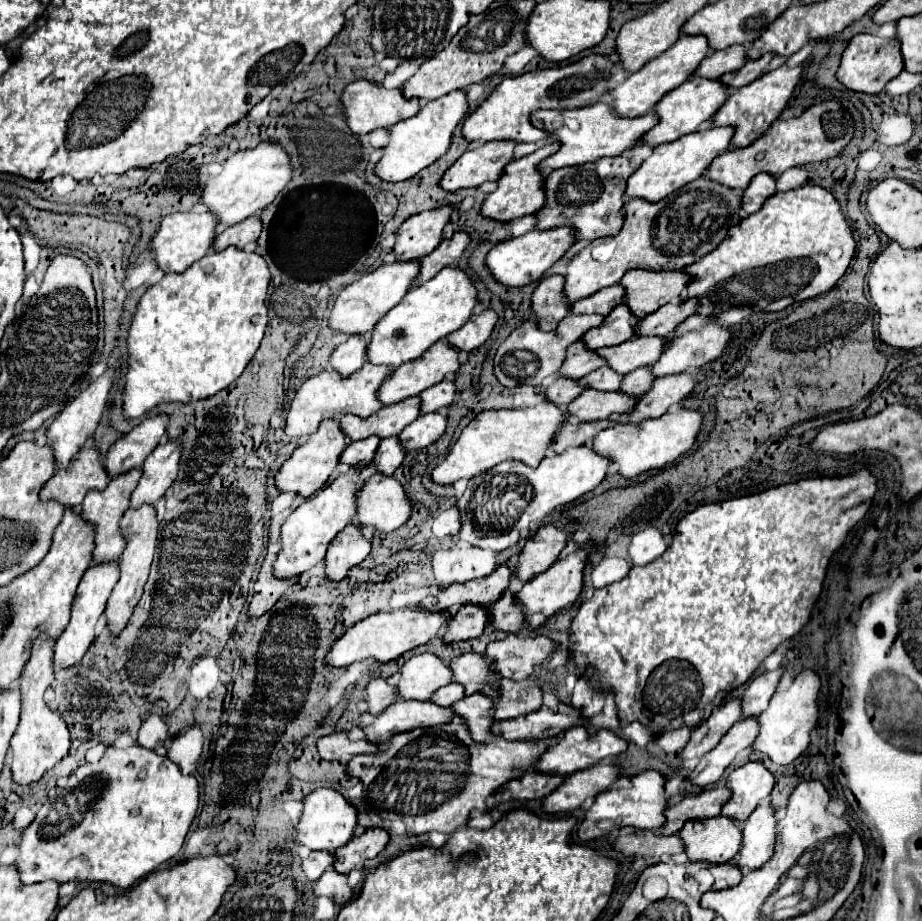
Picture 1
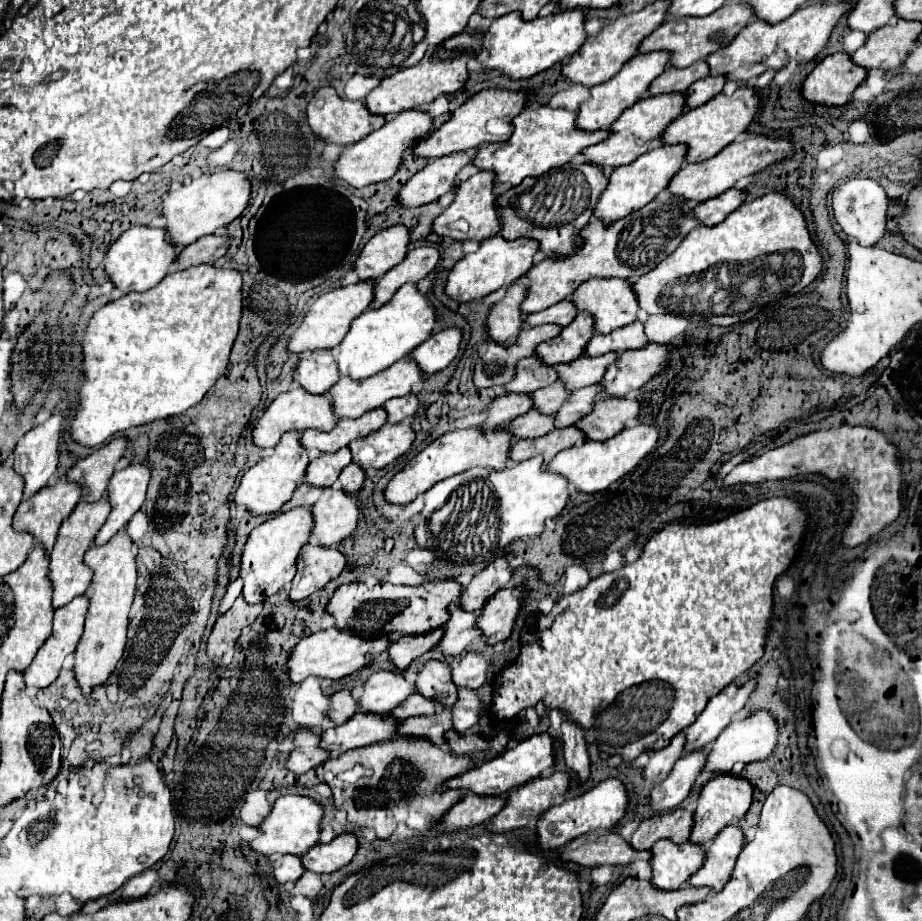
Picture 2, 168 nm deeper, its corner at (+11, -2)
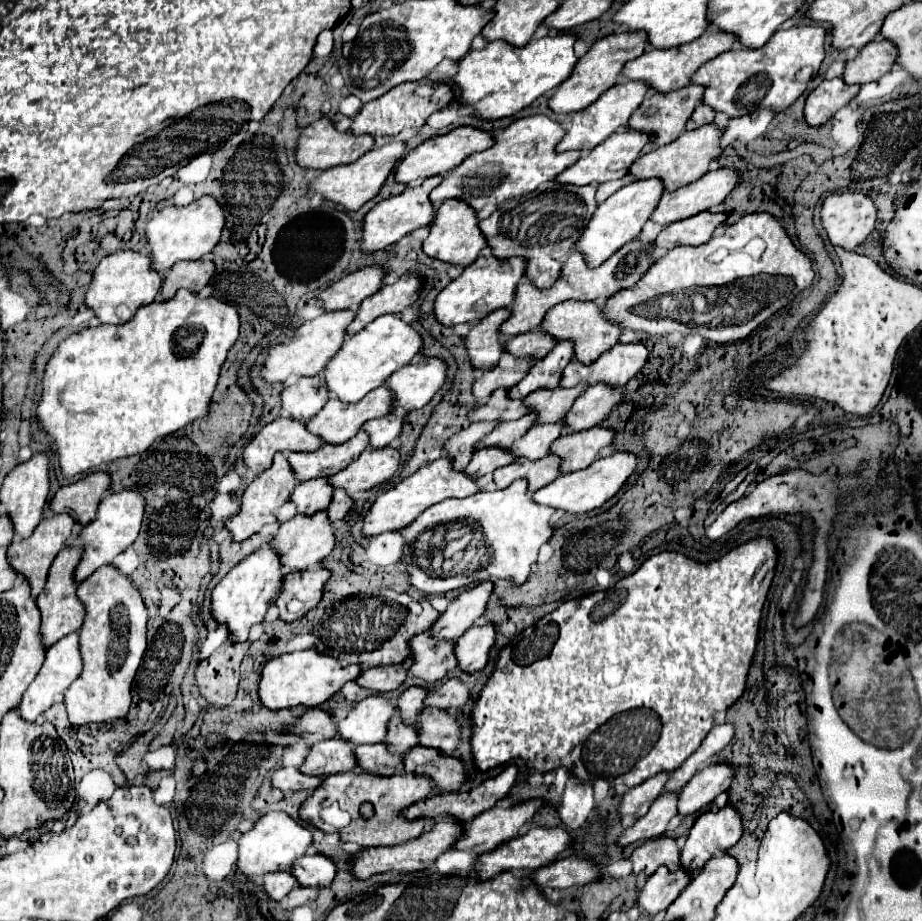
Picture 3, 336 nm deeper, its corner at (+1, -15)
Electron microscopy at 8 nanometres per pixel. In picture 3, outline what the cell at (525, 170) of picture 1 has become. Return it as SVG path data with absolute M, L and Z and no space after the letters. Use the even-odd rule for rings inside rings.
M450 199L444 201L440 205L440 209L436 211L432 223L430 223L430 235L428 239L422 243L422 251L428 257L440 259L444 263L450 265L460 265L466 267L470 263L474 263L474 259L478 257L478 253L486 249L486 239L482 239L482 233L478 231L478 219L476 219L476 211L472 207L468 207L462 201Z

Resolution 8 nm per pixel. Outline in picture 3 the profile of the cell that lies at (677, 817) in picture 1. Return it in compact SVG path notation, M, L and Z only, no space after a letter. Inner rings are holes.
M658 837L658 839L650 839L646 843L642 843L640 847L634 849L634 853L630 855L632 861L632 873L646 873L652 875L660 865L666 865L670 871L678 871L680 863L678 863L678 847L676 841L670 837Z

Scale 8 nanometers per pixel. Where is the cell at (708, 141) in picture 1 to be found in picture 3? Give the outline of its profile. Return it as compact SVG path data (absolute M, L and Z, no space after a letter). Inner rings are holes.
M644 179L644 181L634 181L630 185L624 185L620 191L610 195L604 203L600 203L590 217L590 223L586 225L584 233L580 239L574 243L576 251L584 255L584 261L588 267L598 267L602 265L614 251L618 251L622 245L632 241L642 225L650 219L654 213L654 203L662 197L662 183L660 179Z

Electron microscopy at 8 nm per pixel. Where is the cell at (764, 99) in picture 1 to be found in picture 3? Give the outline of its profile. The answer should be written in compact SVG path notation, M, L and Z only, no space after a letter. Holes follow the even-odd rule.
M714 123L706 127L698 127L694 131L684 131L680 139L676 139L674 143L668 143L666 147L658 147L656 151L650 151L638 157L634 165L628 169L630 181L658 177L664 185L664 191L674 191L686 183L692 183L694 179L698 179L702 173L708 171L708 163L720 153L720 147L718 147L720 137L722 135L718 135L718 127Z

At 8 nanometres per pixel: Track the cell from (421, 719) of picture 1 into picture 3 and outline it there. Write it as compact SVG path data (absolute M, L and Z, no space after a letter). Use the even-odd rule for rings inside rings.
M328 739L320 741L310 747L300 771L306 775L326 777L332 773L346 773L354 771L354 747L350 743L342 743L342 739Z

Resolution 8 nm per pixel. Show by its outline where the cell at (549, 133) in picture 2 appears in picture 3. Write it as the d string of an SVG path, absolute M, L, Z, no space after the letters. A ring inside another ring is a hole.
M528 115L512 121L494 135L494 145L482 153L468 155L458 167L444 173L442 183L432 189L430 201L434 207L446 199L458 199L472 209L482 209L486 203L502 203L506 199L532 193L540 183L552 181L562 169L578 161L580 151L556 153L554 147L562 139L564 129L546 115Z

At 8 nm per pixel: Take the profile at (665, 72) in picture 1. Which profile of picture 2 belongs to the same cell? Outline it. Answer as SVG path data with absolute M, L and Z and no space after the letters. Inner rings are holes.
M658 50L658 52L650 52L650 54L636 54L634 58L630 58L622 66L622 70L614 78L610 78L604 84L592 86L590 98L580 106L578 126L582 130L608 130L612 126L612 122L616 122L624 110L628 110L638 100L642 100L642 96L646 96L650 84L670 66L670 58L672 58L672 52L668 52L668 50Z

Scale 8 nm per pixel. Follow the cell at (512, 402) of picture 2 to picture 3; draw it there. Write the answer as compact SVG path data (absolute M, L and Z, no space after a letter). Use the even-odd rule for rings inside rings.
M472 423L470 427L458 431L456 435L452 435L442 449L446 451L446 455L452 459L452 469L454 471L462 471L462 467L466 467L466 463L470 461L470 455L474 455L474 451L470 451L470 447L474 447L474 443L478 439L482 439L482 435L486 435L486 431L492 431L498 423Z

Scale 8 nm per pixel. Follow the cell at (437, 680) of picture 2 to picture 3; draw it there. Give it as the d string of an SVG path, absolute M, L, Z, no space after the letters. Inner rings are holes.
M408 687L400 695L400 699L396 703L396 709L398 709L400 717L402 717L402 723L412 725L412 723L418 721L418 715L424 709L422 707L422 695L426 695L426 689L422 689L422 687Z

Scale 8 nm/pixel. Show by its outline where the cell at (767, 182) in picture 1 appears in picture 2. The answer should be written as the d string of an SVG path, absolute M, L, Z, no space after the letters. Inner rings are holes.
M726 190L724 194L706 200L704 204L700 204L694 210L694 218L700 218L700 222L704 222L706 226L714 226L720 224L724 218L728 218L736 208L740 208L740 204L746 200L746 192L742 190Z

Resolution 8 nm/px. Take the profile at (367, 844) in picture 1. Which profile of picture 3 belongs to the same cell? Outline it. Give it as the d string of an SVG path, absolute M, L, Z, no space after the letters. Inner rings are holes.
M314 855L314 857L298 857L292 863L290 873L298 879L302 887L322 887L330 885L336 873L336 865L332 859L324 855Z

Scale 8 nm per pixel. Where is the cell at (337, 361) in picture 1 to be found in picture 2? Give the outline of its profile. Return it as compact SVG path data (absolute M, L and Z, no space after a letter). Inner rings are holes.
M314 350L308 358L304 358L296 372L294 382L306 388L312 394L324 394L340 380L340 372L336 370L336 360L332 350Z

